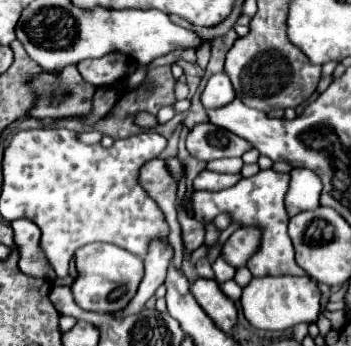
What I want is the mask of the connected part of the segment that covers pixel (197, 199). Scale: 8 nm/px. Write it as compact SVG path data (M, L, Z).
M273 169L259 171L257 175L249 179L241 179L237 185L217 191L217 193L207 193L207 191L197 191L193 195L193 207L195 207L195 219L201 223L213 221L219 213L231 213L233 221L239 221L241 225L255 225L263 229L263 241L259 251L249 259L247 267L253 273L253 277L265 277L265 275L303 275L309 277L297 263L295 263L295 253L291 239L287 235L287 223L289 215L285 211L285 195L289 189L289 175L287 173L277 173Z

